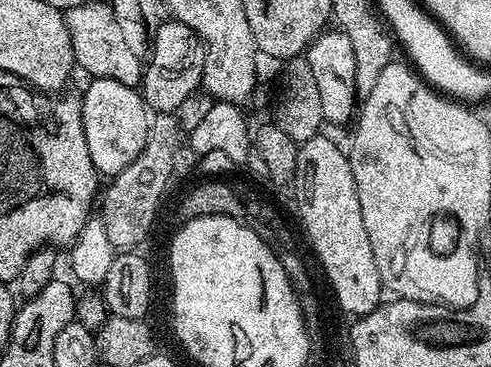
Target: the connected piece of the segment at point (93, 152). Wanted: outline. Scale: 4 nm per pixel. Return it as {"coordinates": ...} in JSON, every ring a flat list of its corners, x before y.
{"coordinates":[[92,79,84,95,79,96,80,112,82,113,82,129,86,133,86,149,90,149,90,161,94,161,94,169,105,177,113,177,124,169,140,153,146,145,150,112,144,106,144,96,136,87,122,85,122,81,113,79]]}

